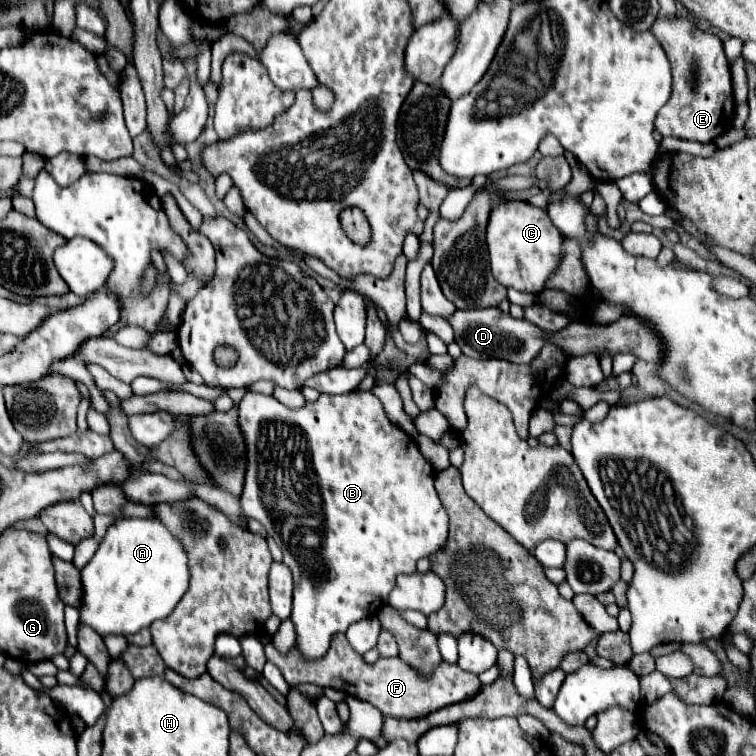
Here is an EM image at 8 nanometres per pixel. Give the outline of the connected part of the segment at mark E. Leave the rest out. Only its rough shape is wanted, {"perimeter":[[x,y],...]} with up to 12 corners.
{"perimeter":[[686,18],[650,28],[672,66],[662,136],[712,142],[732,124],[722,40]]}

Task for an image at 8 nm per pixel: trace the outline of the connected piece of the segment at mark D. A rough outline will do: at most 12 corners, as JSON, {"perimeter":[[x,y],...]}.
{"perimeter":[[500,308],[448,320],[476,360],[532,364],[548,334]]}

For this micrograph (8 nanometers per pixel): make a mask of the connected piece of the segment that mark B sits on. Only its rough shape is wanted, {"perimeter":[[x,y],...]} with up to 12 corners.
{"perimeter":[[248,392],[240,508],[296,646],[446,546],[434,466],[372,392]]}

